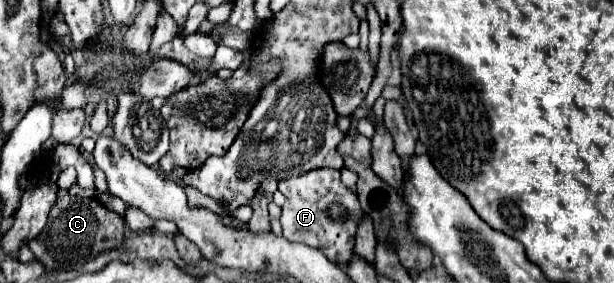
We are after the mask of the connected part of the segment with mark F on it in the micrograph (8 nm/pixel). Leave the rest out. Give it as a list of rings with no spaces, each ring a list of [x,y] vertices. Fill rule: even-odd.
[[[320,168],[320,170],[310,170],[306,174],[300,174],[296,178],[286,178],[280,182],[280,192],[286,196],[286,204],[282,206],[282,234],[290,242],[302,242],[306,246],[316,246],[320,248],[330,262],[338,262],[340,266],[346,266],[352,252],[354,252],[354,234],[356,226],[360,222],[360,204],[358,196],[350,192],[342,182],[340,182],[340,172],[332,168]],[[330,204],[342,204],[348,220],[332,220],[328,214]]]

